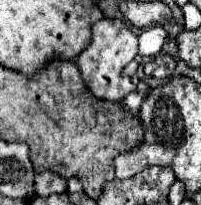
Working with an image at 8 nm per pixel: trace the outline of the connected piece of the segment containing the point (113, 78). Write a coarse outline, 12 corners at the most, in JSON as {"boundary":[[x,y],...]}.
{"boundary":[[121,19],[93,25],[91,45],[77,57],[85,85],[119,101],[135,89],[125,65],[137,35]]}

